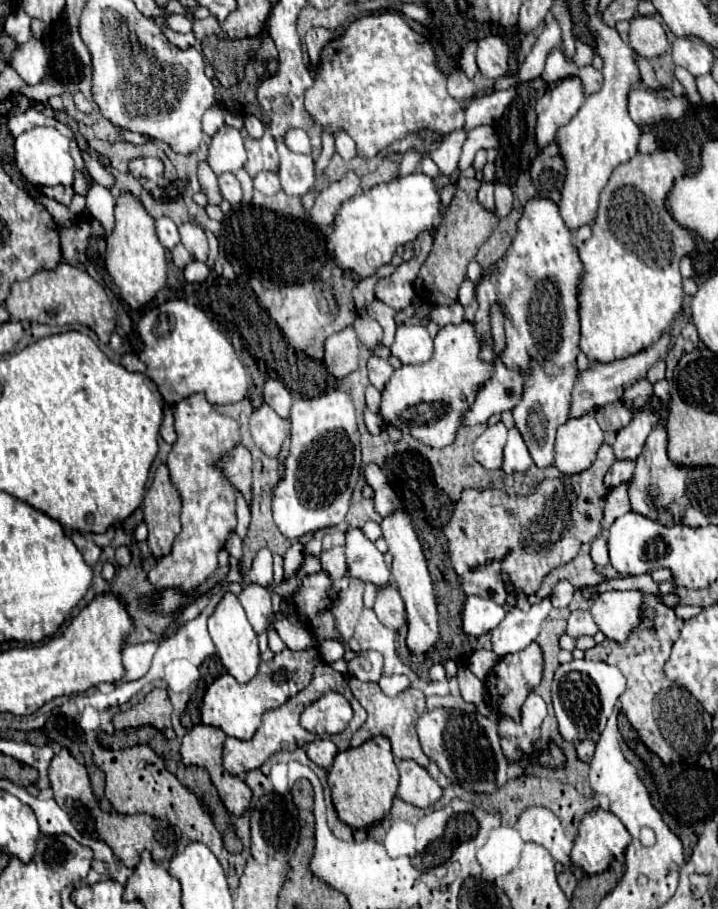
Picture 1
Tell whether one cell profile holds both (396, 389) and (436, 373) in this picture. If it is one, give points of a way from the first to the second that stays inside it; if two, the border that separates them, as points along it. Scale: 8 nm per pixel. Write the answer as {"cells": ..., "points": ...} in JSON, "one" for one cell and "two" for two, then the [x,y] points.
{"cells":"one","points":[[416,384]]}

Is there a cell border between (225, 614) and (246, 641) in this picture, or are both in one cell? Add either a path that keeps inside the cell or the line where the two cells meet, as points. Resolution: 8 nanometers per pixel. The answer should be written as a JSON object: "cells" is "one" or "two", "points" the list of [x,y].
{"cells":"one","points":[[237,628]]}

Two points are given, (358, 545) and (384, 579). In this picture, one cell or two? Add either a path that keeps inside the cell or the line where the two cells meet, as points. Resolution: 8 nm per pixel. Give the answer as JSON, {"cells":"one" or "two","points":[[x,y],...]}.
{"cells":"one","points":[[370,560]]}

